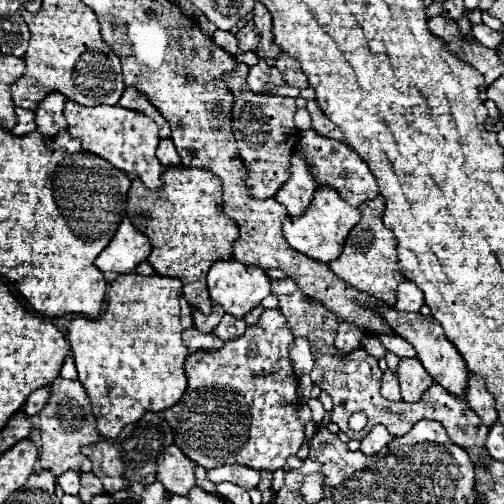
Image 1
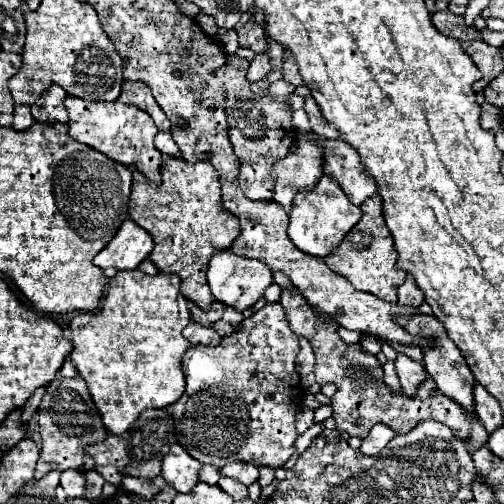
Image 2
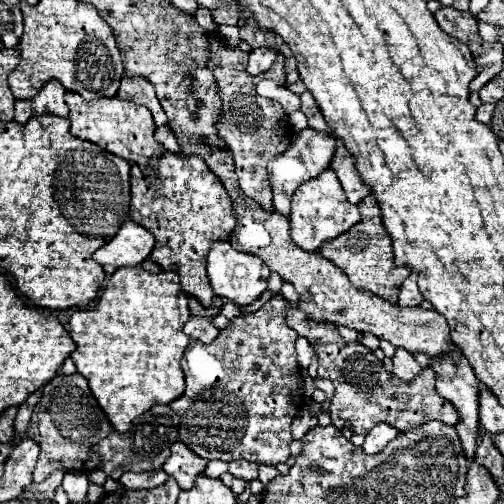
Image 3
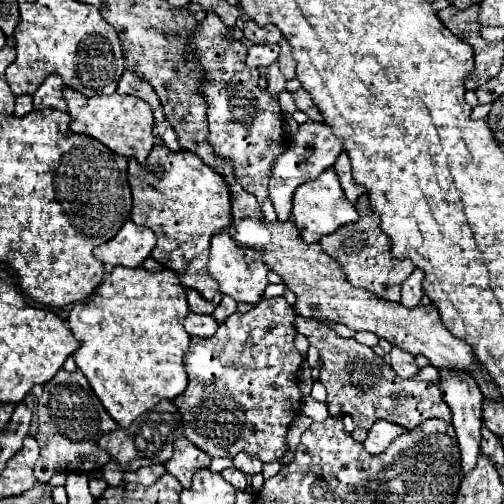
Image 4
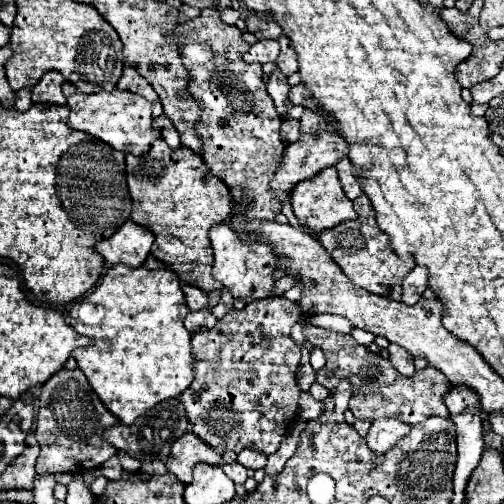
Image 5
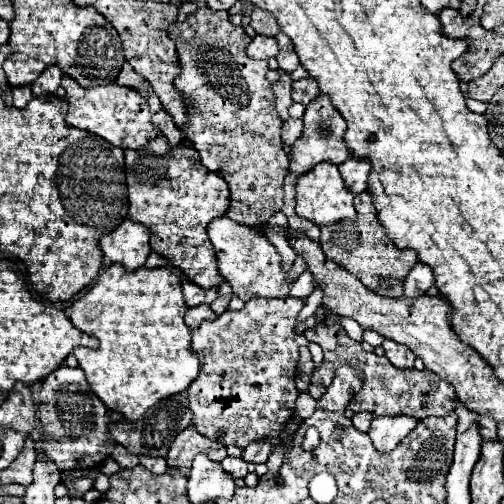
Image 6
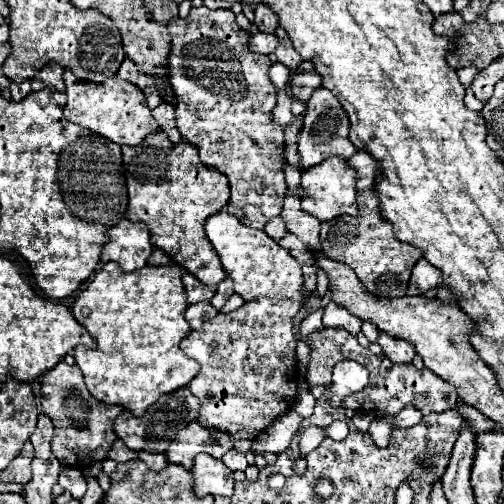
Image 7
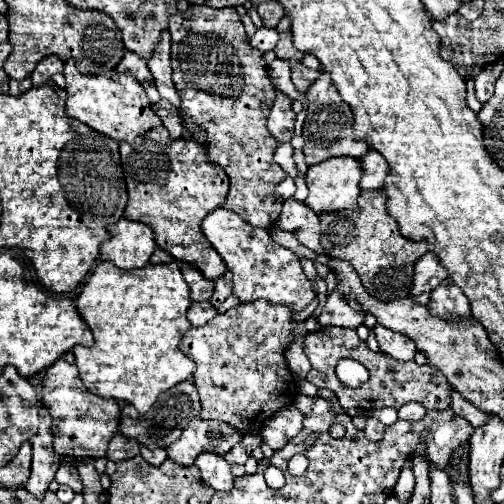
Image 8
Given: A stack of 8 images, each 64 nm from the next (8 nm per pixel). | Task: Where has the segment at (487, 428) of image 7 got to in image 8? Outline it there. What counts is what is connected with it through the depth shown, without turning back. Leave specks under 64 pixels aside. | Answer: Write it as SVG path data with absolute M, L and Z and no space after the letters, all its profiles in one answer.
M452 390L452 406L450 406L458 416L466 418L474 428L482 426L486 422L486 414L482 410L478 410L474 404L470 404L468 400L464 400L456 390Z

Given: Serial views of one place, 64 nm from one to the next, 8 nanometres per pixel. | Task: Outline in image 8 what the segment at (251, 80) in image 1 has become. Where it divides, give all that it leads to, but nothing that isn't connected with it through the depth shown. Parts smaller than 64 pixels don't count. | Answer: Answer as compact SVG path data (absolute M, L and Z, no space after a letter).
M258 28L256 34L250 38L250 46L260 50L260 52L270 52L278 44L278 32L272 28Z

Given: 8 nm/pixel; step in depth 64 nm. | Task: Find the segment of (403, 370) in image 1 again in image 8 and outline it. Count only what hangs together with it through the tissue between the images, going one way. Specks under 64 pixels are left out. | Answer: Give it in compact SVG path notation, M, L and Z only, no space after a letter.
M376 326L376 340L380 344L380 350L386 352L388 356L396 358L396 360L414 360L416 354L416 344L412 344L412 340L408 340L406 336L392 332L388 328Z

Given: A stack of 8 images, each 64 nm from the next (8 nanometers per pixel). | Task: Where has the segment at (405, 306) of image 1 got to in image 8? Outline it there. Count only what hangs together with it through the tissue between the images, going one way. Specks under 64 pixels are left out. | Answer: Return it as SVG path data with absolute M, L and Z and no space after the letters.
M426 252L416 264L414 264L414 280L412 280L412 296L418 296L422 292L432 292L444 278L446 270L438 262L438 258L432 252Z

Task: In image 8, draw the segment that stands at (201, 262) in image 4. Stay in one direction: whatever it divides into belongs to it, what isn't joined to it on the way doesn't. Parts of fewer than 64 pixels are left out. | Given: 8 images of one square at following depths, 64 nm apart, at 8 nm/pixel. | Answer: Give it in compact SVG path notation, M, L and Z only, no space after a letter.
M162 126L152 128L152 132L146 132L144 136L136 138L132 144L120 142L120 156L122 156L122 168L124 168L124 178L128 186L128 206L124 210L124 216L128 220L144 222L152 228L156 244L172 254L176 260L186 262L194 266L198 272L202 272L204 278L216 280L226 272L226 264L220 260L218 252L208 244L206 236L202 234L202 220L208 212L214 208L220 208L228 196L228 176L218 164L210 164L204 154L204 146L196 142L190 136L172 140L168 132Z

